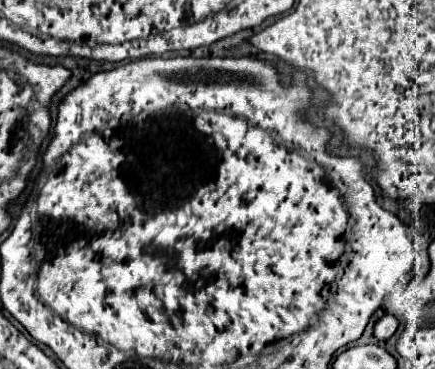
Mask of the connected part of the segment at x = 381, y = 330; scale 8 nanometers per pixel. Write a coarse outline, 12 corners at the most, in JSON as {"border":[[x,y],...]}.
{"border":[[383,315],[375,321],[375,337],[389,339],[397,331],[397,319]]}

